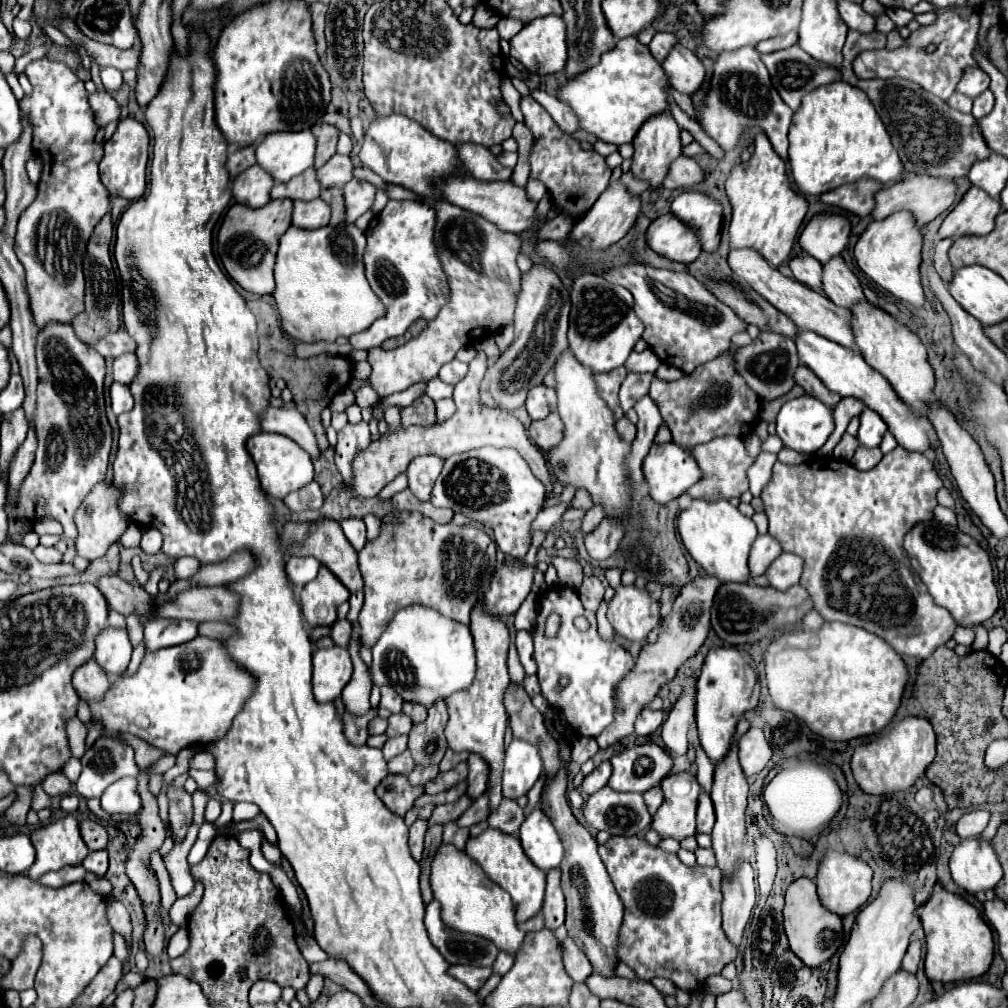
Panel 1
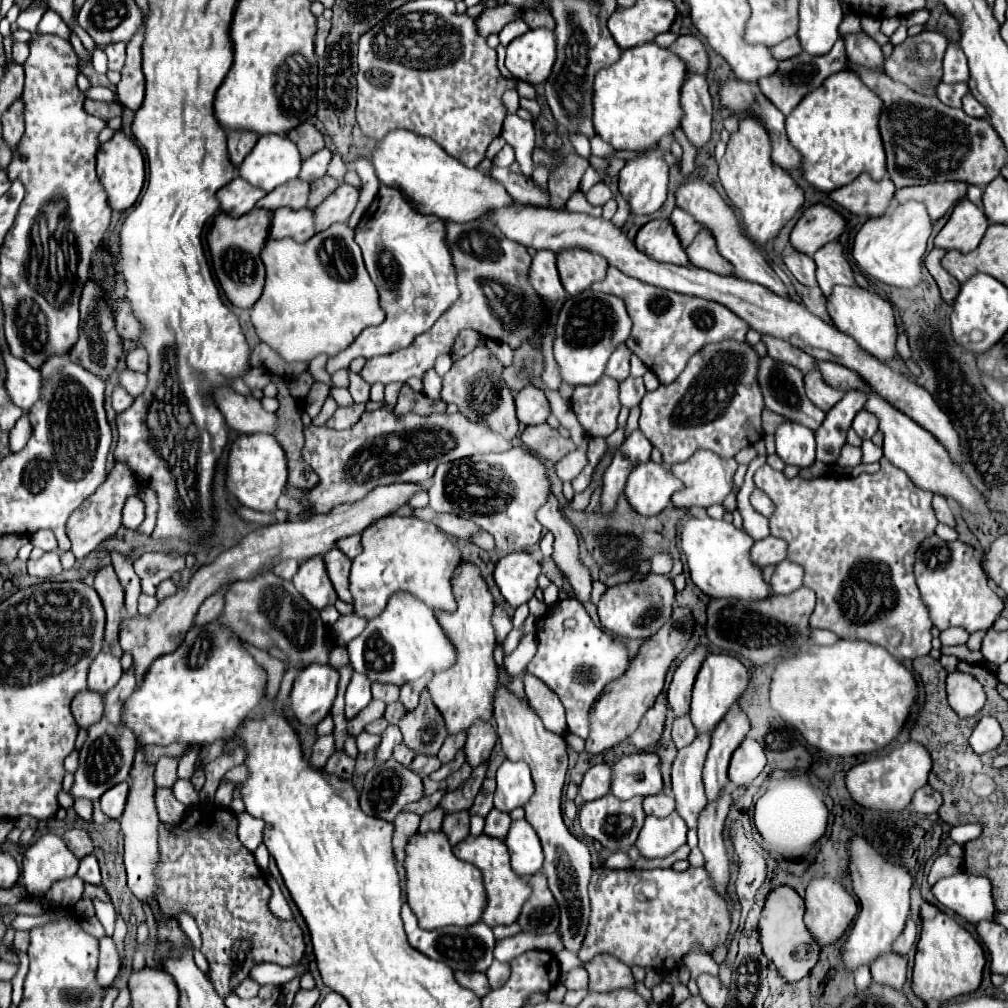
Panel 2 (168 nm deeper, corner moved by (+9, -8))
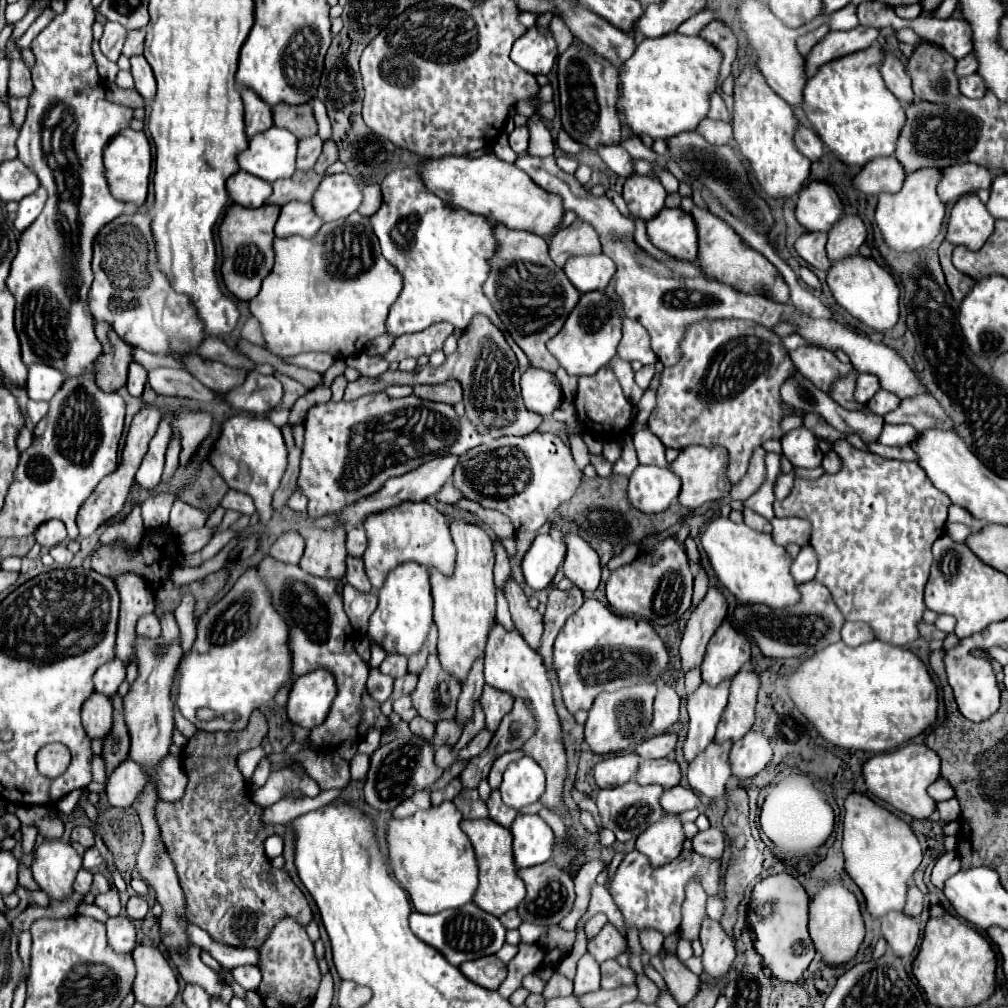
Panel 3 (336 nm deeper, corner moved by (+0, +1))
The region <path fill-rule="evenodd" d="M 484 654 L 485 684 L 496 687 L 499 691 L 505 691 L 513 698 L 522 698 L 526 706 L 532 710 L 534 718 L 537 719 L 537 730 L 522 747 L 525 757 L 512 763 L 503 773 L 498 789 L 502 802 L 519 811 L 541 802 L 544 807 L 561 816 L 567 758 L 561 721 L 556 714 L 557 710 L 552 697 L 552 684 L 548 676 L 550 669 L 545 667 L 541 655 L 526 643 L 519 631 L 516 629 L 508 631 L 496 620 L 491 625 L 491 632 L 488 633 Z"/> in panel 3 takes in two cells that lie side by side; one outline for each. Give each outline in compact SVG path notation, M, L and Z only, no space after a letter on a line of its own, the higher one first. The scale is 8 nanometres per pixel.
M496 620L491 625L491 632L488 633L484 654L485 684L496 687L499 691L505 691L513 698L522 698L526 706L532 710L534 718L537 719L537 730L533 732L533 737L528 739L522 750L525 751L525 756L532 757L545 773L545 791L539 802L561 816L567 758L561 721L556 714L557 710L552 697L552 684L548 676L550 669L545 667L541 655L526 643L519 631L516 629L508 631Z
M525 756L507 767L498 789L504 805L521 811L539 802L545 791L545 773L542 767Z

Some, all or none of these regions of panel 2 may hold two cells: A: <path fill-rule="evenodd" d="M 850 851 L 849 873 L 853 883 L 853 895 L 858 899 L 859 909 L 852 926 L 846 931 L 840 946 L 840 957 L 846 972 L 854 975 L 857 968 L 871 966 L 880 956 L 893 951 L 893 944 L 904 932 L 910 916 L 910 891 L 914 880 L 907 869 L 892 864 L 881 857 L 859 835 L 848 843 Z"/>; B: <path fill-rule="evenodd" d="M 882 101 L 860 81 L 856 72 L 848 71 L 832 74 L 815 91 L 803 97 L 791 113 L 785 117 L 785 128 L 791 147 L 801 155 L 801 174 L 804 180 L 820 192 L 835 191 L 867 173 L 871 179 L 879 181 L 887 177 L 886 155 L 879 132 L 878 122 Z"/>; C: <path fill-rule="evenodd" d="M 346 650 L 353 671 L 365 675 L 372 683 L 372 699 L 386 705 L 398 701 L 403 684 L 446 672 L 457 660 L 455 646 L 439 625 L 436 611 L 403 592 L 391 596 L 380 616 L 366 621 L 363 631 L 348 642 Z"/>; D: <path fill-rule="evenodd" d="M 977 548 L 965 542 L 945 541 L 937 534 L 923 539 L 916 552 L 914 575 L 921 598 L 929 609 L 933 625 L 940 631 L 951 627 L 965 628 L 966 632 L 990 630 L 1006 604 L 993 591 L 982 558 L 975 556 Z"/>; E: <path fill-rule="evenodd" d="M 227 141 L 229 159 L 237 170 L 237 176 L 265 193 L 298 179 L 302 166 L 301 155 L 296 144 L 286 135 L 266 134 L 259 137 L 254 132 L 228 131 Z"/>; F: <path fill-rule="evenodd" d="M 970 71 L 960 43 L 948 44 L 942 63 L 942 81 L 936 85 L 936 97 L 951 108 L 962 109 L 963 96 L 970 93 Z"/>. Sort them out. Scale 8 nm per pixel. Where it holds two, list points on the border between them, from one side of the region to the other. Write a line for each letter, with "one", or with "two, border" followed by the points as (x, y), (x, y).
A: one
B: one
C: two, border (372, 683), (394, 684), (399, 687)
D: one
E: two, border (260, 137), (242, 160), (237, 170)
F: two, border (942, 81), (946, 83), (964, 82), (968, 84)

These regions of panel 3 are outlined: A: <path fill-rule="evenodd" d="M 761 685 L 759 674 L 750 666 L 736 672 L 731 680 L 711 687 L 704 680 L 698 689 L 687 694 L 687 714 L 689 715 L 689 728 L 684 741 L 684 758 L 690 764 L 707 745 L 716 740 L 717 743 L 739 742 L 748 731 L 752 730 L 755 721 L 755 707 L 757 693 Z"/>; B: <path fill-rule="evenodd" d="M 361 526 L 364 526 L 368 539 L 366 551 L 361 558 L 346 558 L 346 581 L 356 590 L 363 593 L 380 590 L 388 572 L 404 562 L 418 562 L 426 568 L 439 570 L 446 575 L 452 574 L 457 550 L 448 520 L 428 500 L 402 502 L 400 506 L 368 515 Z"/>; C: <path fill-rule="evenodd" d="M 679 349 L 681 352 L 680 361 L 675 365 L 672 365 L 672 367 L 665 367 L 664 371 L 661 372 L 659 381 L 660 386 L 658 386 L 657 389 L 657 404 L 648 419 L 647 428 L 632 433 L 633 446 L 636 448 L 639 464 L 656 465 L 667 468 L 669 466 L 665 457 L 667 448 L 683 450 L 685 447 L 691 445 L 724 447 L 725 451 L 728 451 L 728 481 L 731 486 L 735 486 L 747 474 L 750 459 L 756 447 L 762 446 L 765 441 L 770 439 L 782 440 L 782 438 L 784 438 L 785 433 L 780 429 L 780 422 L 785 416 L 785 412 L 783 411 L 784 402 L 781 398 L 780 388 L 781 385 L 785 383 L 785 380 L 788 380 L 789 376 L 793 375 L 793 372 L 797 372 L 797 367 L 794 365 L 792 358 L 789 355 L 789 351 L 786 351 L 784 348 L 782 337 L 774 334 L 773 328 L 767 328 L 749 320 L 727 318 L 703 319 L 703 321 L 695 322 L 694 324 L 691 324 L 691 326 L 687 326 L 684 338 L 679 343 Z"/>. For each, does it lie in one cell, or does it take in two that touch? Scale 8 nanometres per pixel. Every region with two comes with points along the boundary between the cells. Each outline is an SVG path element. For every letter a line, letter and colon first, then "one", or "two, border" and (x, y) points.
A: two, border (731, 680), (728, 688), (727, 702), (716, 725), (714, 738)
B: two, border (361, 557), (365, 574), (370, 586), (374, 590)
C: two, border (647, 428), (656, 435), (666, 448)

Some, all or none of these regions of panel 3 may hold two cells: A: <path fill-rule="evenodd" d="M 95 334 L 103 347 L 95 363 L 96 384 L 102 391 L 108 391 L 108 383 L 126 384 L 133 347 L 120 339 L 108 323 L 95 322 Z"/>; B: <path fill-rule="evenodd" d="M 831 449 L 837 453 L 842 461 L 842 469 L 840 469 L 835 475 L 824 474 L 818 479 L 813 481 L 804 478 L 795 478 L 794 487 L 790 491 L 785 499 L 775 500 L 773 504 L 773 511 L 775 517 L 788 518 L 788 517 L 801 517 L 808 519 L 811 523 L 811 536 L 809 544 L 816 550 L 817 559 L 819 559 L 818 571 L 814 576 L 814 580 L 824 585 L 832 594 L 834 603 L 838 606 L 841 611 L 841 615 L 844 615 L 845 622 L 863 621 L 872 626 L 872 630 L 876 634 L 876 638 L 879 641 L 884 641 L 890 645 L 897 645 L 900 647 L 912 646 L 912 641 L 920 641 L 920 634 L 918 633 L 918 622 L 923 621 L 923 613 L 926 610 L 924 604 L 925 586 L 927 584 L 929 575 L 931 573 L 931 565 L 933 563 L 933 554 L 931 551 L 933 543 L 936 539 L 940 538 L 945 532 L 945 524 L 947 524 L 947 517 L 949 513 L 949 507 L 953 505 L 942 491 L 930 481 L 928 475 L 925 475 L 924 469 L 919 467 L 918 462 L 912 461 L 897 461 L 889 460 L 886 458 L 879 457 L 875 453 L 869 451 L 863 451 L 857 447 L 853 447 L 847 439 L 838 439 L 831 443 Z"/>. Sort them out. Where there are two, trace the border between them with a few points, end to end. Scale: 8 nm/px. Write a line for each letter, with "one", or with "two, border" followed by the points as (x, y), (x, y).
A: one
B: one

